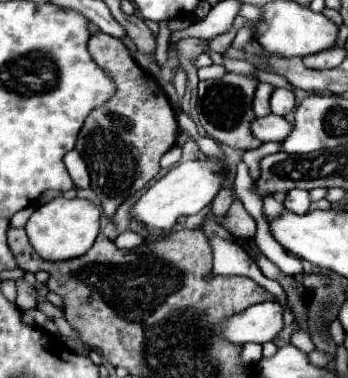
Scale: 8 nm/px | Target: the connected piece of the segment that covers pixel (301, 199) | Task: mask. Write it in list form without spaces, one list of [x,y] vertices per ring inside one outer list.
[[[295,188],[295,190],[287,192],[287,198],[285,198],[283,204],[285,204],[285,208],[289,208],[295,214],[305,214],[309,210],[309,204],[311,204],[309,192]]]

